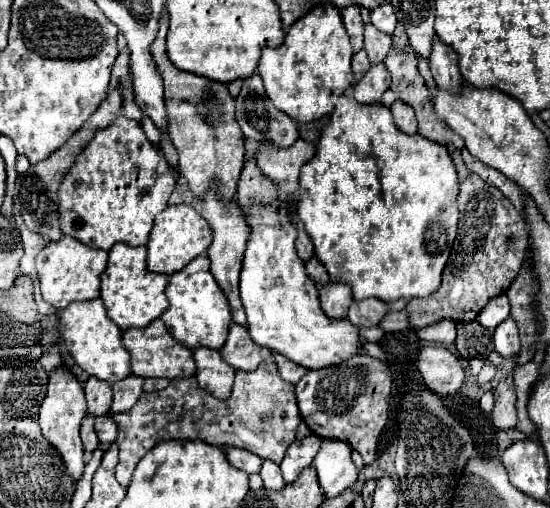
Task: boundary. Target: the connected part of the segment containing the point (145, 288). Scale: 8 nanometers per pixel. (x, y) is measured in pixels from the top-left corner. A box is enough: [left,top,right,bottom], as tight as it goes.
[100,244,168,330]

